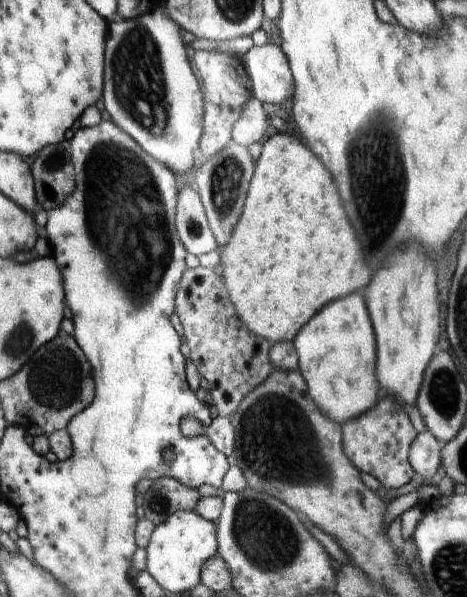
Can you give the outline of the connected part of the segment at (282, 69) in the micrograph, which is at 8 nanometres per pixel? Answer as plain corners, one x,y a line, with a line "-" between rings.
278,45
253,46
242,56
252,95
269,108
277,108
293,96
294,84
286,56

